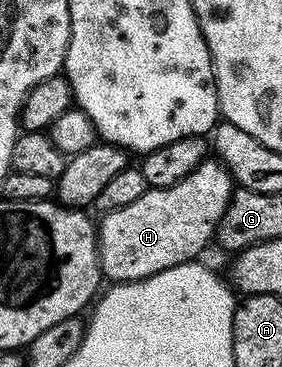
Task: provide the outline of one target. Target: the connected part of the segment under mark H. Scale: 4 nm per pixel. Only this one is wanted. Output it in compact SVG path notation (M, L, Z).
M206 158L198 168L191 170L191 174L187 174L187 178L183 178L183 182L175 182L175 186L166 188L150 188L143 198L135 198L131 206L104 213L97 228L97 252L101 255L102 277L109 282L142 280L168 268L196 261L200 257L197 255L208 244L214 243L217 227L234 191L235 181L229 169L220 159Z

